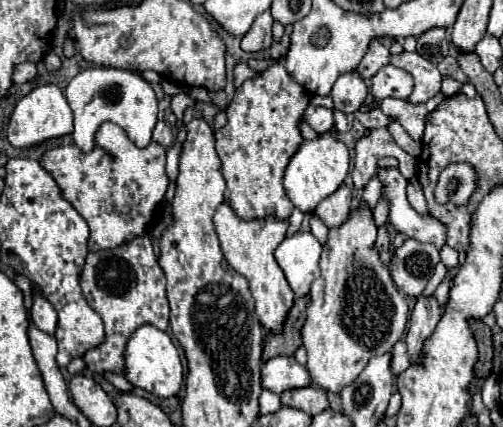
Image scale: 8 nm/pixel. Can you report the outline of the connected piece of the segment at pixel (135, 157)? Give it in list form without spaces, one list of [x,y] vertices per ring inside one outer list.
[[[105,122],[99,128],[95,140],[97,146],[89,154],[73,144],[47,150],[41,166],[51,170],[63,196],[87,220],[91,230],[89,250],[105,250],[147,234],[147,224],[151,222],[155,208],[165,200],[169,180],[165,174],[165,148],[161,144],[151,142],[147,148],[137,148],[127,134],[111,122]]]

